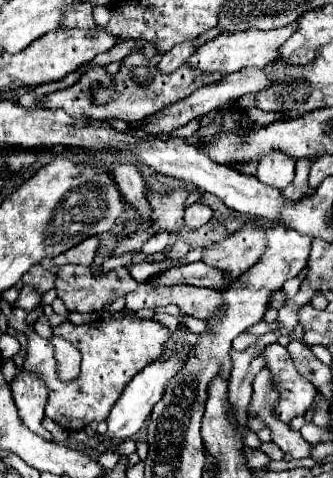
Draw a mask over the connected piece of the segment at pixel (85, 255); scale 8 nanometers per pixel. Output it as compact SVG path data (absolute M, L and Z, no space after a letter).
M89 237L89 239L81 241L77 247L71 247L69 251L65 251L65 253L53 257L53 259L43 259L41 265L45 269L49 269L49 267L61 267L61 265L67 265L67 263L79 263L79 265L87 267L87 265L93 263L97 243L99 243L97 237Z

